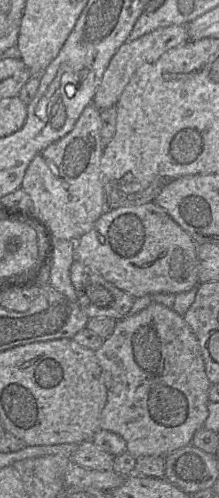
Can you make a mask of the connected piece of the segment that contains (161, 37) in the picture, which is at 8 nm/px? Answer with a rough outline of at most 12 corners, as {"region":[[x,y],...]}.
{"region":[[185,25],[126,41],[111,58],[93,97],[115,106],[134,73],[188,41]]}

